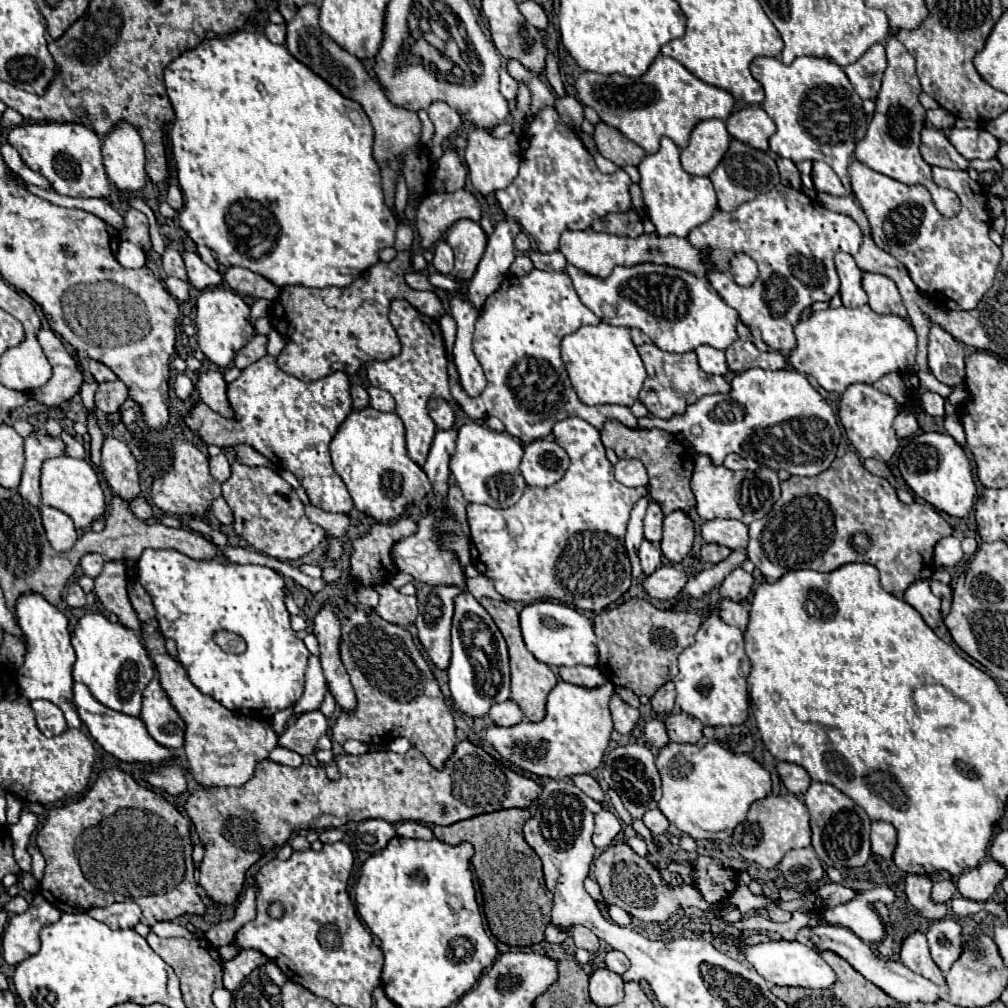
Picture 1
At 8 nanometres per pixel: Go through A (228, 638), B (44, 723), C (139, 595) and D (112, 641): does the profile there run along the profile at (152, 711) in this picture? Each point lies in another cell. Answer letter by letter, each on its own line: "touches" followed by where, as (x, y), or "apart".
A: apart
B: apart
C: touches (173, 709)
D: touches (142, 696)

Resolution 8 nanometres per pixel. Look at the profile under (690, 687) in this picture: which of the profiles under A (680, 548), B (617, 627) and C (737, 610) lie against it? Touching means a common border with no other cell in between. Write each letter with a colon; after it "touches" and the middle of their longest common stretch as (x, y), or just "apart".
A: apart
B: touches (684, 649)
C: touches (727, 623)

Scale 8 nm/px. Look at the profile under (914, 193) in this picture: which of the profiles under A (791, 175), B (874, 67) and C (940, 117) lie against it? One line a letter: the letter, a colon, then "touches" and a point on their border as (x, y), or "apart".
A: apart
B: apart
C: apart

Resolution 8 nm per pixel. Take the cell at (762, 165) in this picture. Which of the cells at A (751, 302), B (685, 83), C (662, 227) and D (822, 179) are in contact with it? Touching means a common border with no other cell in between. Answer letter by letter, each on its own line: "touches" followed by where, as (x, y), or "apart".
A: touches (746, 201)
B: apart
C: touches (714, 190)
D: apart

